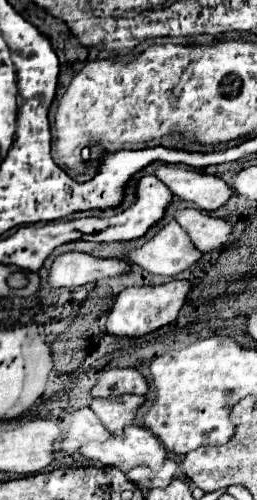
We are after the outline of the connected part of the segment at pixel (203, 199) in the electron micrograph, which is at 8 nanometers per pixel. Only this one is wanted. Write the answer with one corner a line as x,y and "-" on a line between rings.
162,164
156,170
156,176
164,184
168,184
168,188
180,200
194,202
196,206
200,206
206,212
214,212
214,210
222,208
236,194
236,190
218,176
180,168
174,164

